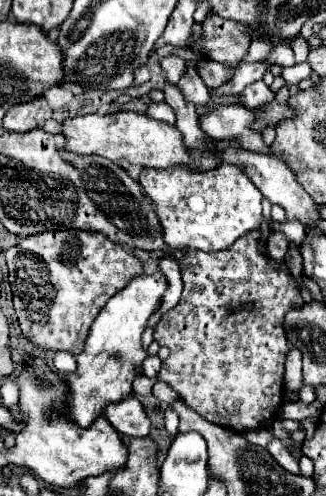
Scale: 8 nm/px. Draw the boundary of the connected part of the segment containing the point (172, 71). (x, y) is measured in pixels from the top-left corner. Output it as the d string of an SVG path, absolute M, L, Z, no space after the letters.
M171 54L171 56L167 56L167 58L161 60L161 66L167 70L169 80L173 84L177 84L179 78L181 78L181 70L185 70L185 60L179 58L179 56L175 56L175 54Z

